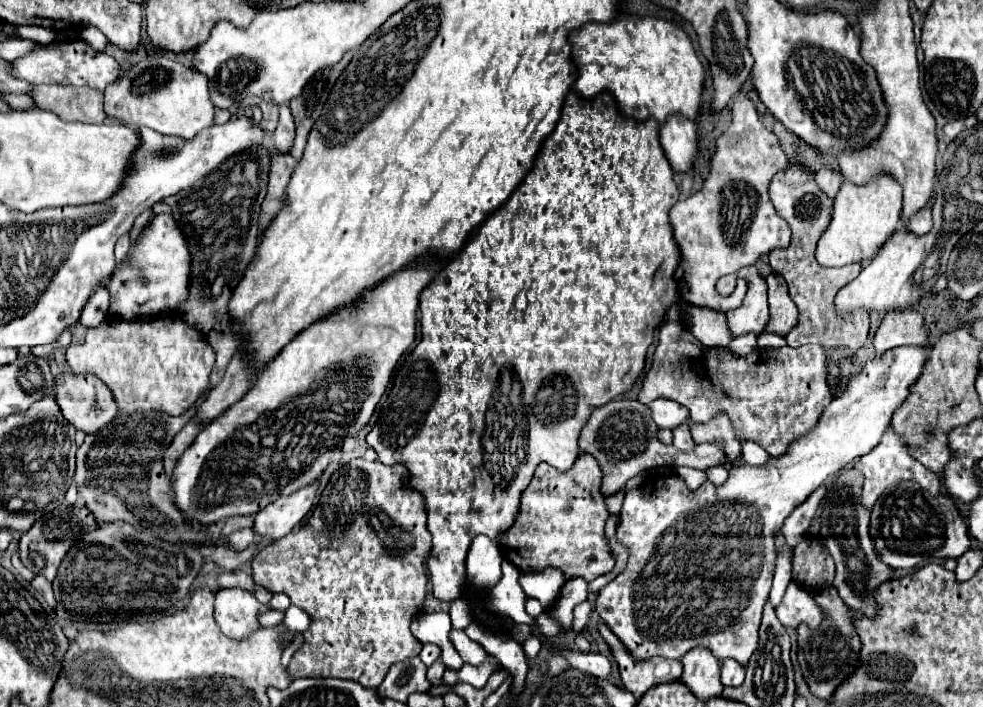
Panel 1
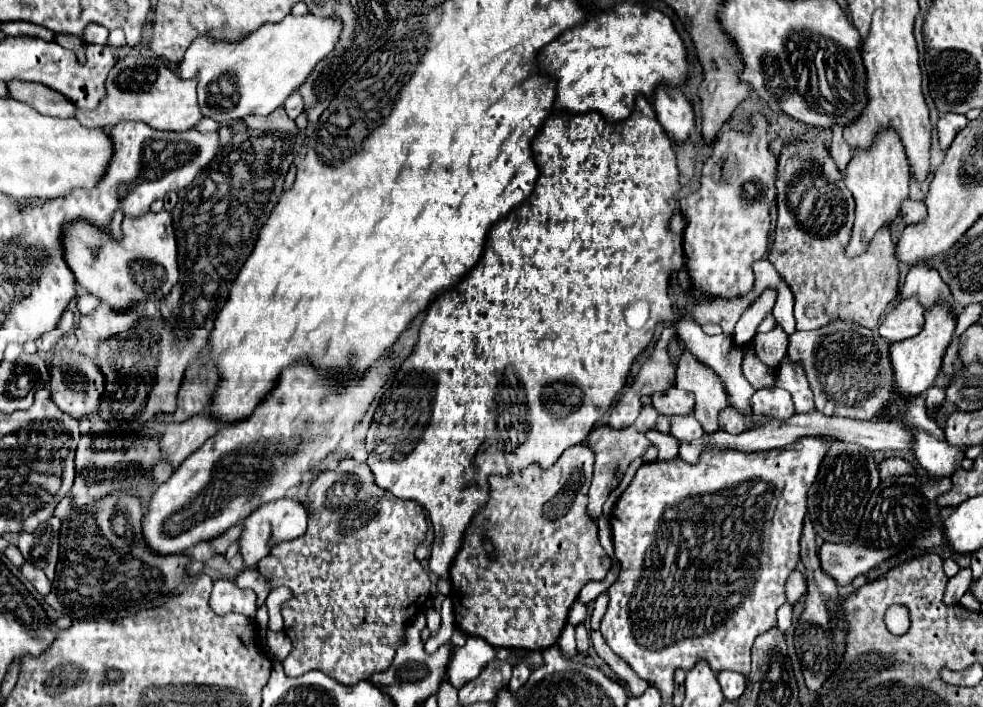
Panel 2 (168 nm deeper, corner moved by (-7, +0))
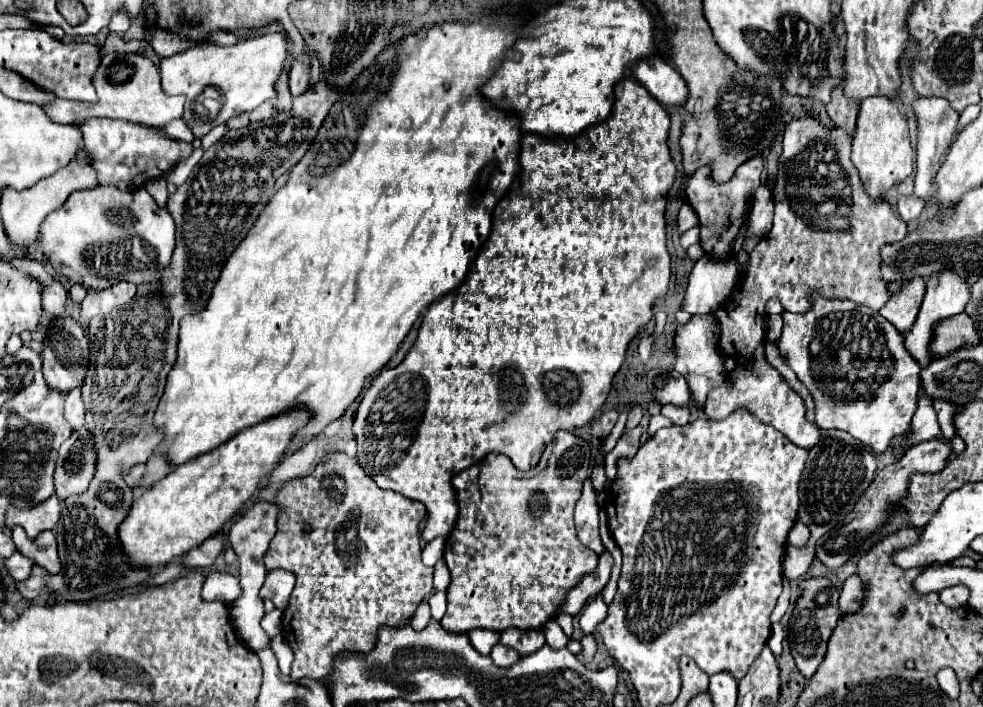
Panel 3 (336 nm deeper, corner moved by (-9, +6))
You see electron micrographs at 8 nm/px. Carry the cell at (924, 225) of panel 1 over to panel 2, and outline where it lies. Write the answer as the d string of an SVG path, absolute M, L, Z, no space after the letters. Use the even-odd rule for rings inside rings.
M905 199L901 203L901 217L907 225L923 221L923 217L927 217L927 207L923 201L913 201L913 199Z

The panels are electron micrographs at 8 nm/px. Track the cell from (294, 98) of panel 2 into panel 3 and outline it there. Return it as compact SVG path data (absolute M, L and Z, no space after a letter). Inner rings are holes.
M309 57L295 61L291 65L289 71L289 91L293 97L297 97L299 93L303 95L303 91L309 89Z

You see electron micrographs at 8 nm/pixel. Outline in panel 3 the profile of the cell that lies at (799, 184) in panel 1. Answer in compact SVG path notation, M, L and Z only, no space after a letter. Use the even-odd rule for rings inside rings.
M815 117L797 119L785 127L783 153L779 157L779 173L773 191L773 201L775 201L773 227L749 253L751 261L749 261L747 275L739 281L733 295L715 313L715 317L721 323L721 351L727 359L725 361L727 383L723 391L713 391L709 395L703 409L709 419L725 419L731 413L745 409L761 423L773 425L777 431L781 431L799 447L811 449L819 441L817 427L805 419L803 399L787 385L781 373L765 361L764 318L755 317L763 315L765 303L773 297L781 301L784 310L792 313L811 311L813 293L819 293L821 297L827 299L851 299L859 305L867 305L871 311L879 311L889 301L891 297L889 283L881 277L881 247L901 241L907 235L907 227L905 221L899 219L899 215L885 199L871 199L863 191L863 185L859 181L859 175L849 155L851 155L851 137L845 131L825 127Z

